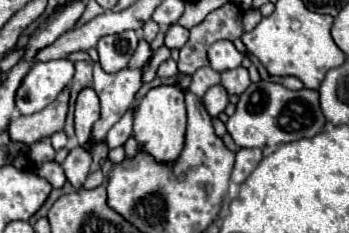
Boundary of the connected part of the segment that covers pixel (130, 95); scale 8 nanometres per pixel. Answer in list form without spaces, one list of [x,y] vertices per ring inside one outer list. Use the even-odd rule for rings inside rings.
[[[96,48],[87,51],[93,62],[93,88],[100,99],[102,115],[94,123],[92,141],[98,143],[106,137],[108,129],[120,121],[120,117],[130,109],[136,93],[142,87],[142,69],[126,67],[118,73],[106,73],[100,69]]]

